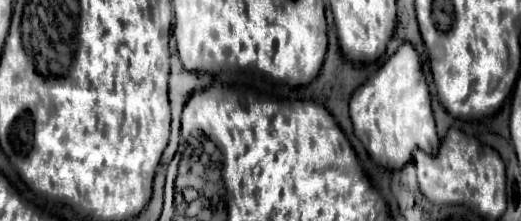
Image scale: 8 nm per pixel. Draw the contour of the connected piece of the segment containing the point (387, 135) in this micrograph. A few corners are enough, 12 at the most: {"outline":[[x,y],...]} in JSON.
{"outline":[[411,43],[355,89],[355,135],[381,167],[439,149]]}

